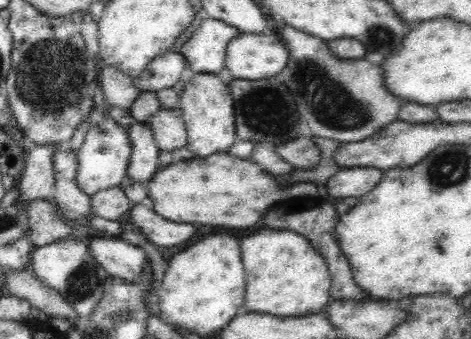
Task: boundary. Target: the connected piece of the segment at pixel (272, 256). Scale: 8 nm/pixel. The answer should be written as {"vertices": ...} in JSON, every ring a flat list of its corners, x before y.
{"vertices":[[260,229,240,241,245,269,245,297,242,310,276,317,318,314,332,300,331,275,326,260,306,237,284,229]]}

